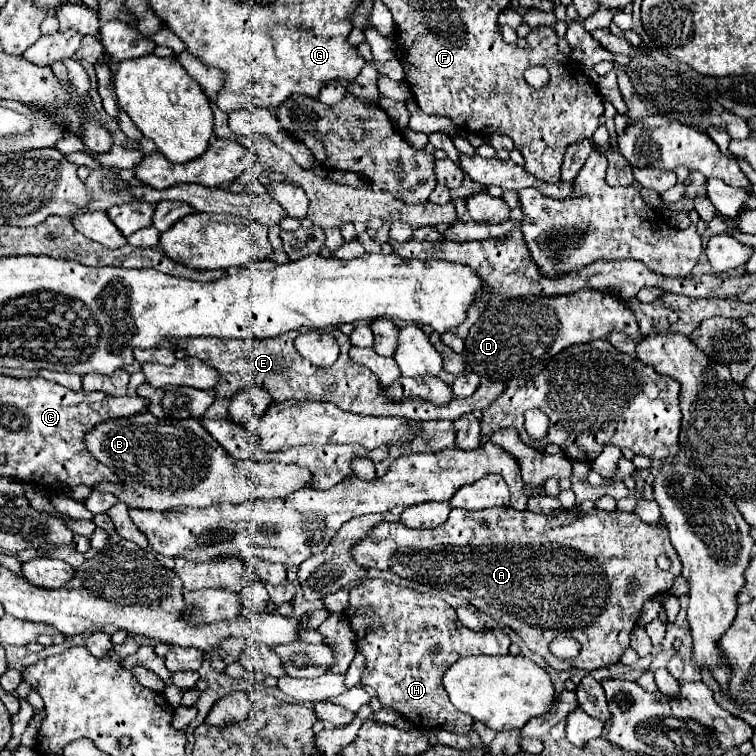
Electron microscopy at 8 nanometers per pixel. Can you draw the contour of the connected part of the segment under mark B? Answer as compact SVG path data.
M143 412L133 418L113 418L101 424L95 424L91 432L85 434L85 444L91 456L97 462L111 468L111 472L119 478L117 484L97 484L93 486L95 492L111 492L121 502L131 508L149 508L149 510L171 510L177 506L193 506L205 508L215 504L241 504L251 500L273 500L283 498L303 486L309 484L311 472L301 466L281 464L281 462L251 462L251 460L235 460L229 456L209 432L203 428L199 418L185 418L185 420L169 420L169 418L155 418L149 412Z

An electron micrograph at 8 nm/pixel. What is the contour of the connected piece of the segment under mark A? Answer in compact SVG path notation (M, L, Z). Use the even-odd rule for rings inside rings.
M511 506L479 512L453 508L449 520L433 530L411 530L401 522L381 522L369 536L365 536L365 540L361 540L361 544L357 544L357 548L353 548L353 560L363 568L389 568L401 578L417 580L439 590L443 588L445 592L467 600L479 612L489 614L499 626L515 630L527 648L541 654L549 666L583 668L589 672L613 666L621 660L623 652L629 648L629 634L635 628L643 602L669 592L675 576L681 574L681 560L663 526L649 526L635 512L605 512L599 508L593 508L591 512L561 510L551 516L529 510L519 512ZM661 554L671 560L667 572L657 566ZM629 580L637 580L639 584L635 594L627 592ZM559 636L575 638L581 644L577 658L561 660L549 650L551 640Z

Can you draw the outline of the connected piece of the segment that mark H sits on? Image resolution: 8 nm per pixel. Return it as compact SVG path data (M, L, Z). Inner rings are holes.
M363 580L359 586L351 590L351 600L349 608L345 610L345 616L349 618L349 624L357 636L357 648L365 654L367 658L367 668L361 676L361 682L365 686L371 686L377 690L377 696L383 706L395 708L401 716L405 716L411 724L421 726L421 728L443 728L443 730L455 730L457 734L465 734L471 730L473 718L457 712L453 704L447 698L447 692L443 690L441 678L445 670L455 664L459 658L465 656L505 656L509 652L509 636L501 630L485 630L485 632L473 632L465 628L457 614L455 608L443 602L437 596L421 594L417 590L397 586L389 580ZM433 646L441 646L439 654L431 654Z

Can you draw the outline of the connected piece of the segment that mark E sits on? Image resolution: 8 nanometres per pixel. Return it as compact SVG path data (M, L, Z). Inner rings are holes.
M331 328L331 334L337 338L341 346L341 356L331 368L315 366L309 360L301 358L295 350L293 342L303 330L285 332L277 338L265 338L265 340L217 340L217 338L191 338L191 340L179 340L175 346L185 348L189 356L197 356L203 362L211 364L221 372L221 380L215 388L217 396L231 398L239 388L243 386L263 386L271 396L273 402L285 402L285 400L323 400L333 402L339 408L353 412L353 414L369 414L369 416L401 416L409 420L457 420L459 416L467 414L469 410L485 410L501 392L505 392L505 384L495 380L481 380L479 388L471 398L459 398L451 400L445 406L433 406L427 400L415 398L415 400L401 400L395 402L383 394L383 386L373 376L373 372L349 358L349 336L339 332L337 328Z

